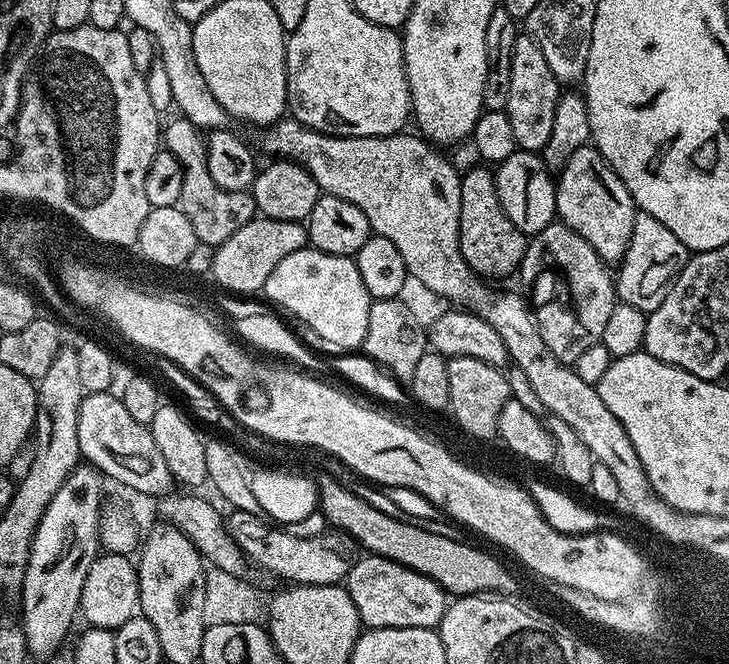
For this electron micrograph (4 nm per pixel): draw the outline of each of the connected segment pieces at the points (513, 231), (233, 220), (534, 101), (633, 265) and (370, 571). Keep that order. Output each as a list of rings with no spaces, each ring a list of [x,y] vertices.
[[[477,166],[460,178],[460,257],[481,278],[508,276],[519,269],[529,237],[506,218],[502,202],[498,202],[496,178],[493,169]]]
[[[175,118],[163,125],[162,144],[167,151],[182,162],[182,194],[179,207],[190,218],[190,226],[194,226],[194,234],[201,245],[215,246],[226,242],[230,234],[238,234],[246,222],[257,215],[256,203],[251,191],[227,192],[222,186],[214,186],[214,178],[210,178],[210,166],[206,166],[206,150],[208,145],[201,129],[196,128],[190,121]]]
[[[529,34],[517,35],[514,54],[510,54],[510,102],[507,114],[519,151],[543,153],[554,130],[554,112],[558,110],[561,94],[562,85],[550,70],[538,42]]]
[[[637,215],[634,230],[630,234],[630,246],[626,246],[626,254],[618,265],[620,273],[617,271],[614,276],[619,303],[634,306],[645,314],[662,306],[689,255],[686,245],[678,242],[678,238],[674,238],[674,234],[670,234],[670,230],[666,230],[658,218]]]
[[[364,554],[353,563],[346,587],[358,606],[361,625],[370,628],[436,628],[444,616],[446,593],[430,578],[393,560]]]

